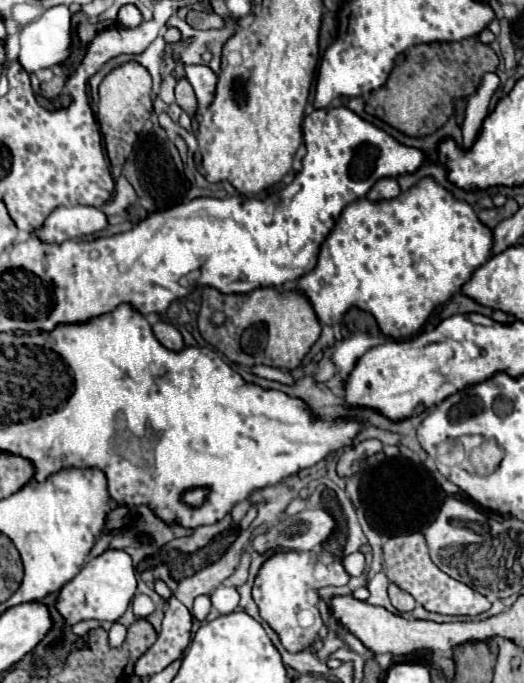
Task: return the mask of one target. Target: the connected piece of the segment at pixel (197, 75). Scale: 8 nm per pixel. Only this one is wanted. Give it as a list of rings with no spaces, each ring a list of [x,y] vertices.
[[[187,65],[185,75],[187,75],[187,81],[191,83],[191,87],[195,89],[199,107],[207,109],[211,105],[211,99],[215,97],[217,73],[207,65]]]

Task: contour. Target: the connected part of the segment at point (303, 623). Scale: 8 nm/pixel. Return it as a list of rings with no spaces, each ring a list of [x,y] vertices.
[[[313,551],[277,553],[263,563],[253,585],[253,599],[259,605],[261,617],[279,635],[281,645],[291,653],[299,653],[307,651],[317,641],[319,629],[323,627],[317,609],[321,601],[319,589],[327,585],[345,585],[347,581],[349,575],[343,563],[325,551],[319,551],[319,555]]]

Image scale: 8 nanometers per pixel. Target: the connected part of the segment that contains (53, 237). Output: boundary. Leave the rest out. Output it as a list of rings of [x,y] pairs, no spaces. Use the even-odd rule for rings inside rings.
[[[57,207],[43,223],[39,239],[47,243],[63,243],[81,235],[91,235],[107,227],[107,215],[97,207]]]

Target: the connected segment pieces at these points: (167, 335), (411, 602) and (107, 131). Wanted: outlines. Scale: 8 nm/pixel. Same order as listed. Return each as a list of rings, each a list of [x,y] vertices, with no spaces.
[[[155,321],[155,323],[153,323],[153,335],[159,339],[161,345],[165,345],[165,347],[171,349],[171,351],[181,351],[181,349],[185,347],[181,333],[179,333],[177,327],[173,327],[171,323]]]
[[[395,583],[389,585],[389,597],[391,597],[393,607],[395,607],[399,613],[407,613],[407,611],[413,611],[413,609],[415,609],[415,599],[413,599],[409,593],[401,591]]]
[[[129,61],[129,63],[115,67],[111,73],[105,75],[105,79],[99,85],[97,119],[99,119],[99,127],[103,133],[103,141],[105,141],[105,149],[109,155],[113,177],[121,175],[121,167],[123,167],[127,155],[131,153],[139,131],[143,129],[145,121],[151,117],[151,111],[153,111],[151,75],[143,65]]]

